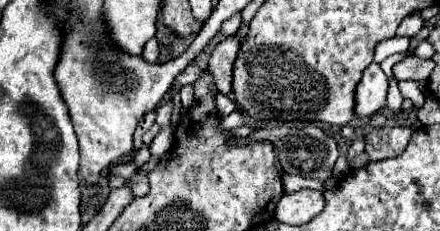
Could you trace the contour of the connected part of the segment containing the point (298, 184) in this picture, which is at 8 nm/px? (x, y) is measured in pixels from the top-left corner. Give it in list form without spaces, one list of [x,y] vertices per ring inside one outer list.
[[[283,174],[282,185],[285,193],[292,193],[300,189],[313,189],[323,192],[324,182],[308,179],[300,175]]]

